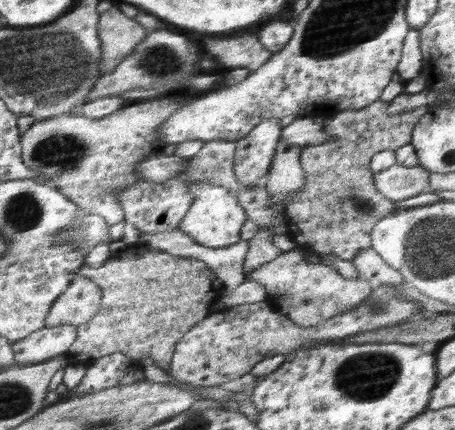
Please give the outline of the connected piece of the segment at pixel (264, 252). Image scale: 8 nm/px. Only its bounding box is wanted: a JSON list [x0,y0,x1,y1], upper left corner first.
[243,227,283,274]

